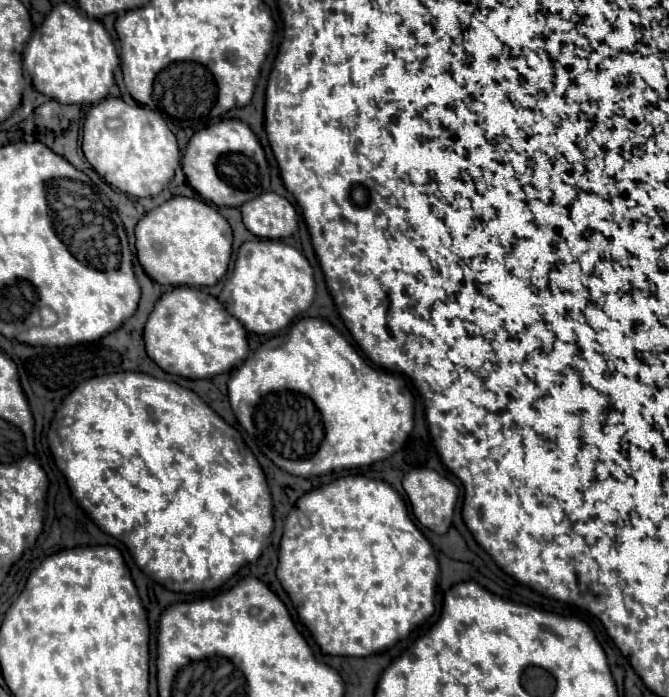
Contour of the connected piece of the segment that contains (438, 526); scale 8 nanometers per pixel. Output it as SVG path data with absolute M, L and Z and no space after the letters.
M413 469L403 477L403 489L417 521L433 533L445 533L453 519L457 487L433 469Z

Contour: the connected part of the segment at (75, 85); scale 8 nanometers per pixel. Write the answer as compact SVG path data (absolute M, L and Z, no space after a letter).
M59 3L51 9L23 53L24 75L31 77L39 93L59 103L93 105L103 101L113 87L113 71L117 65L119 55L103 23L81 15L67 3Z

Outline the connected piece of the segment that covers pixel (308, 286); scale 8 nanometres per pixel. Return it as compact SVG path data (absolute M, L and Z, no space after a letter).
M255 239L239 247L233 275L225 281L225 287L217 299L229 315L243 323L249 333L265 335L289 327L293 319L311 305L313 297L315 281L309 261L295 247L283 241Z

